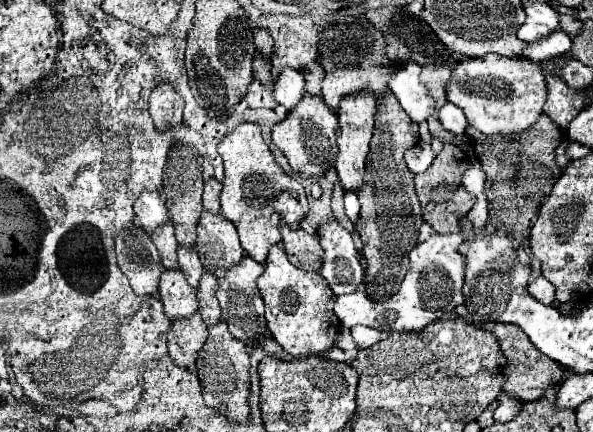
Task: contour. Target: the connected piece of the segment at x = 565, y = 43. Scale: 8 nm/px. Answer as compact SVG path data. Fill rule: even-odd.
M556 32L550 34L548 38L534 42L528 46L528 52L532 60L546 60L546 58L554 58L558 54L566 54L572 48L572 38L566 32Z

